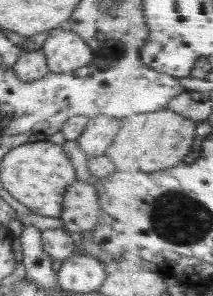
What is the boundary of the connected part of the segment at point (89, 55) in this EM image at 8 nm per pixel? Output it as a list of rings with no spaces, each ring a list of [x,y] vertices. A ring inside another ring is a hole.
[[[60,27],[51,30],[42,52],[51,73],[71,73],[96,60],[94,53],[77,33]]]

